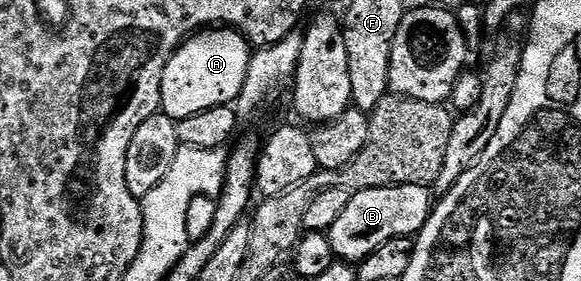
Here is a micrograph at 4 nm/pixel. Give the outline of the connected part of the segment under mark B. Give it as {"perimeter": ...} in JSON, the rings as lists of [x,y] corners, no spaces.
{"perimeter":[[[401,184],[385,188],[369,188],[352,193],[349,204],[332,224],[329,237],[336,259],[348,264],[362,264],[381,244],[394,238],[418,235],[433,209],[433,197],[426,185]]]}

